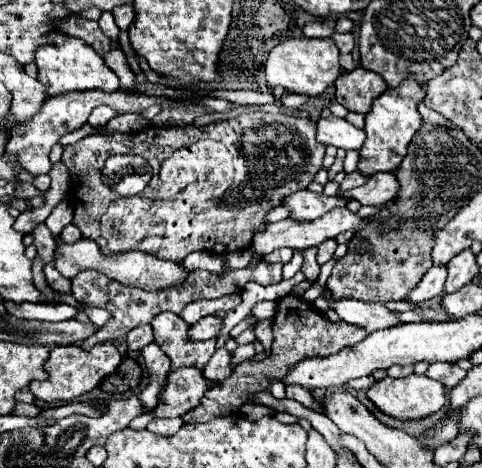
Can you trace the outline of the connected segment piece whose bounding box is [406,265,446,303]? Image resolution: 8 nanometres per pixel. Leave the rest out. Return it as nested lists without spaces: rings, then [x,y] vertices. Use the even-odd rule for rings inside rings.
[[[434,265],[434,267],[430,267],[428,273],[422,277],[420,285],[412,291],[412,295],[408,295],[406,301],[424,303],[424,301],[430,301],[430,299],[442,295],[444,281],[446,281],[446,267],[442,267],[442,265]]]

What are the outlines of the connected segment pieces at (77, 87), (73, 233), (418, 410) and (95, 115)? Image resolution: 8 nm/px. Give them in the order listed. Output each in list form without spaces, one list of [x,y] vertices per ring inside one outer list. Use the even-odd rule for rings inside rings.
[[[52,31],[48,39],[50,43],[40,45],[36,49],[36,65],[38,65],[38,81],[48,83],[50,97],[72,91],[86,91],[86,89],[102,89],[108,93],[120,89],[118,77],[106,67],[104,59],[100,59],[100,55],[96,55],[96,51],[92,51],[88,43],[60,31]]]
[[[68,225],[68,227],[64,227],[64,231],[60,233],[60,239],[62,239],[64,243],[76,243],[76,241],[82,239],[82,235],[80,235],[80,229],[78,229],[76,225]]]
[[[416,373],[402,379],[384,377],[380,381],[374,381],[366,395],[380,411],[398,419],[420,419],[440,411],[442,405],[446,403],[446,387],[440,381],[434,381],[426,375],[416,375]]]
[[[96,107],[88,117],[88,123],[92,127],[104,127],[112,117],[116,117],[116,111],[112,111],[110,107]]]

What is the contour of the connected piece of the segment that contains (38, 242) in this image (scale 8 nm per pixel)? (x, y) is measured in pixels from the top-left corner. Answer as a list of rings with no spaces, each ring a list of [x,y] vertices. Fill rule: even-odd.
[[[40,223],[40,225],[34,227],[32,237],[34,237],[34,245],[36,245],[36,249],[38,249],[38,257],[40,257],[44,263],[50,263],[50,261],[52,261],[54,247],[56,247],[50,229],[48,229],[44,223]]]

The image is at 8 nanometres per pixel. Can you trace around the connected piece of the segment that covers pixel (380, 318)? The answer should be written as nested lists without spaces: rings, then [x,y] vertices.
[[[324,289],[324,293],[330,301],[330,309],[334,309],[340,319],[344,319],[346,323],[364,327],[368,333],[402,325],[398,315],[382,303],[362,303],[362,301],[356,301],[356,299],[334,301],[328,289]]]

